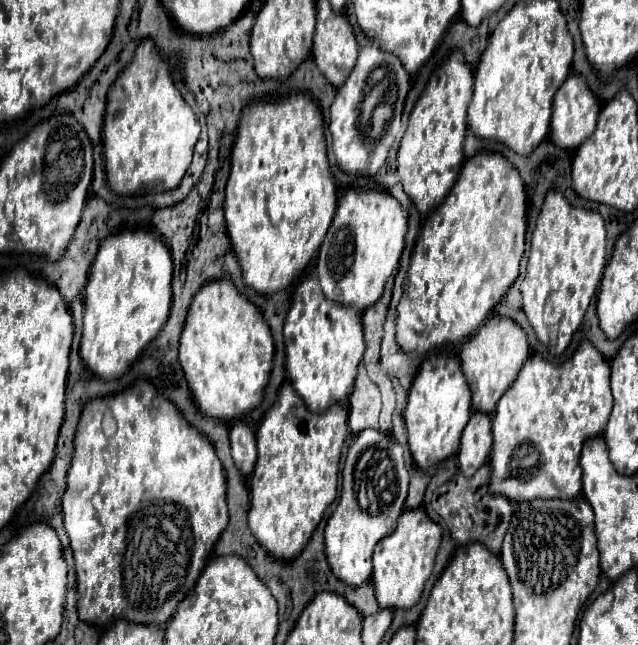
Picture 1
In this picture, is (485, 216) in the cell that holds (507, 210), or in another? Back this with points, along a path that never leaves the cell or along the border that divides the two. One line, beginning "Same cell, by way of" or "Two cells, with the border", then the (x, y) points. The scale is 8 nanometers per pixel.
Same cell, by way of (496, 210)

